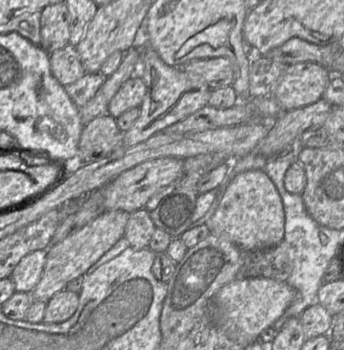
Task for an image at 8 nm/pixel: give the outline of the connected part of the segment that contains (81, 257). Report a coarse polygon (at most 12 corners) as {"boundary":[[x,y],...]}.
{"boundary":[[103,211],[51,245],[32,300],[48,302],[122,237],[130,214]]}

